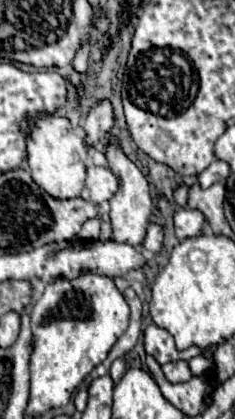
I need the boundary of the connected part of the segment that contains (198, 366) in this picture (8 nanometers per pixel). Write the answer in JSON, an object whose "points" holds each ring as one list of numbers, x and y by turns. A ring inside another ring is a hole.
{"points":[[198,355,188,365,190,365,190,369,192,369,194,375,204,375,204,377,210,375,210,371,214,369,214,361,208,355]]}

